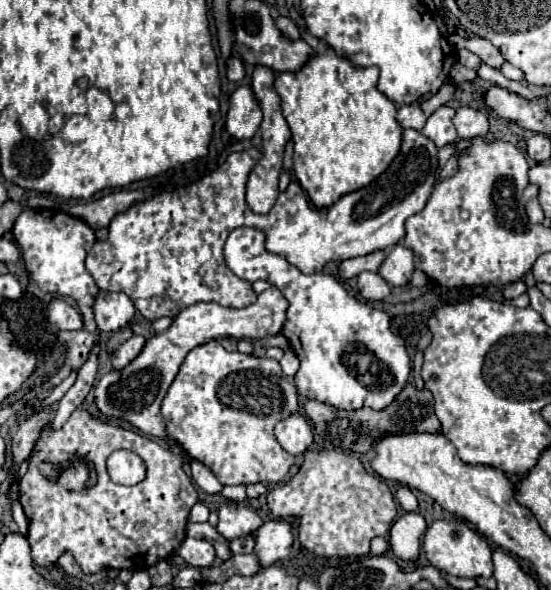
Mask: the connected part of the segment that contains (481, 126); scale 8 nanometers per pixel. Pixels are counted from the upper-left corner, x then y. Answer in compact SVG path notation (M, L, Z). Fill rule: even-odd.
M459 107L455 111L453 123L455 123L459 139L473 139L477 135L487 135L487 131L489 131L487 115L479 109L471 109L471 107Z

